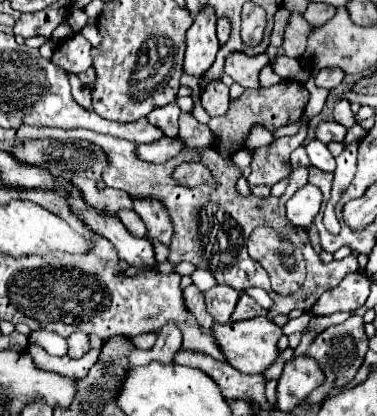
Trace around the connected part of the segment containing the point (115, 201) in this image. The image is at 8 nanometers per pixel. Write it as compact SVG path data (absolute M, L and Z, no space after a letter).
M82 177L72 179L70 185L76 187L76 189L80 189L82 199L84 199L88 205L100 209L100 211L116 213L116 211L122 209L122 207L132 209L130 195L124 193L124 191L116 191L116 189L110 189L110 187L96 189L96 183L94 183L94 181L90 181L90 179L82 179Z

